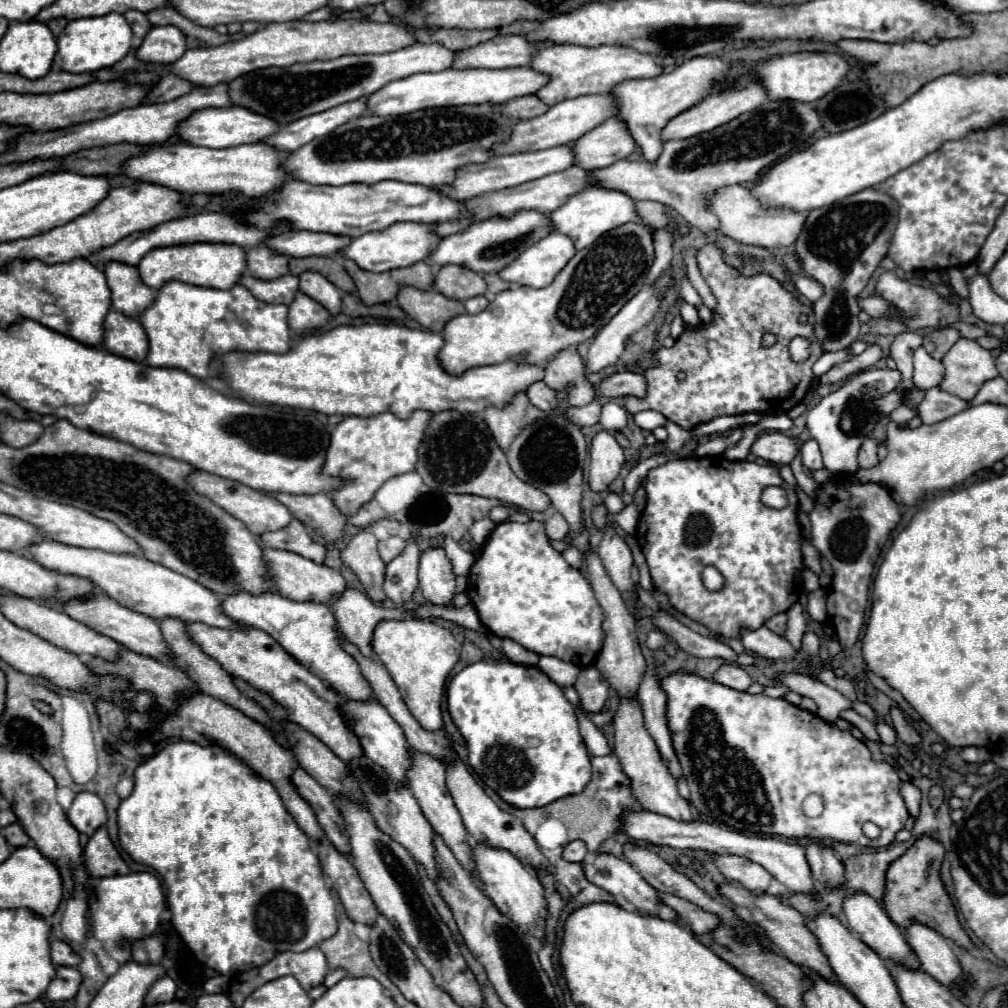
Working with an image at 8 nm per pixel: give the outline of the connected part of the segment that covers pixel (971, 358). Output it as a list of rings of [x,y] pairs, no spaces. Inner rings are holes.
[[[960,337],[954,347],[944,355],[944,377],[940,389],[960,399],[972,401],[980,387],[998,377],[994,357],[976,341]]]

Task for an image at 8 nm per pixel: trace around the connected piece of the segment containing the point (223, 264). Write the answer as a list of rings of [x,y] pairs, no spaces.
[[[190,243],[190,245],[156,247],[150,253],[146,253],[138,265],[142,281],[152,289],[162,287],[170,279],[198,287],[230,289],[240,281],[244,269],[246,269],[246,253],[240,245],[232,243]]]

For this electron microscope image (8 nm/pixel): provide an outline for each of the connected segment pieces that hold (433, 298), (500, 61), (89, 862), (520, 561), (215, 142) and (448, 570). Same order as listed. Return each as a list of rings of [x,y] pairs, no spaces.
[[[410,285],[400,287],[398,305],[404,309],[404,313],[408,313],[414,321],[418,321],[422,327],[430,331],[442,331],[446,321],[464,313],[464,305],[460,301],[448,297],[442,299],[442,293],[434,289],[422,291]]]
[[[498,35],[486,43],[464,49],[456,53],[452,67],[484,67],[484,69],[504,69],[530,65],[538,53],[536,43],[526,43],[522,35]]]
[[[100,827],[88,841],[84,855],[82,855],[84,867],[90,873],[90,877],[110,877],[110,875],[126,875],[130,873],[128,865],[122,861],[118,851],[114,849],[106,827]]]
[[[504,521],[498,523],[490,537],[484,541],[482,553],[476,555],[476,561],[468,575],[466,595],[476,607],[480,621],[488,631],[498,637],[514,639],[524,649],[538,655],[554,655],[562,661],[572,661],[578,667],[588,667],[596,661],[596,653],[602,647],[602,609],[598,607],[590,583],[582,577],[580,571],[570,567],[562,553],[558,553],[544,531],[542,521]]]
[[[226,107],[226,109],[202,109],[192,113],[186,121],[180,123],[178,135],[190,143],[190,145],[202,145],[212,149],[226,149],[226,147],[238,147],[238,145],[250,145],[260,143],[262,139],[274,135],[274,131],[280,131],[280,123],[272,117],[254,113],[246,107]]]
[[[430,547],[420,555],[418,579],[426,601],[446,605],[454,597],[456,575],[452,573],[452,565],[442,547]]]

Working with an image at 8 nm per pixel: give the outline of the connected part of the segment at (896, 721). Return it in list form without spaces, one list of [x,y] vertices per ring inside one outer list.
[[[892,707],[892,711],[890,711],[890,719],[892,719],[892,725],[894,725],[894,729],[896,729],[900,741],[904,741],[908,747],[916,747],[916,745],[922,743],[920,735],[906,723],[906,719],[902,717],[902,713],[900,713],[898,707]]]

